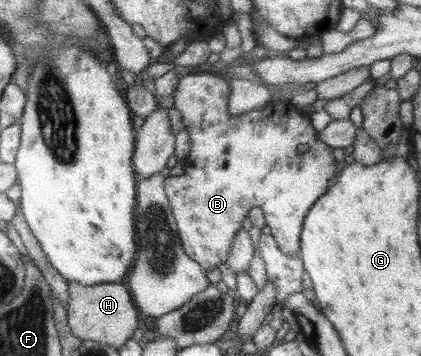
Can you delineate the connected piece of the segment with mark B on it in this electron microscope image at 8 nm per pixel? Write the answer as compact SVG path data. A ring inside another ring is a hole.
M194 72L186 74L179 78L177 88L173 94L174 108L179 111L183 118L183 125L189 132L191 139L191 149L189 156L183 160L185 166L183 167L184 173L177 177L164 178L164 188L173 212L173 217L177 225L177 231L182 243L182 248L185 253L194 259L203 269L215 269L219 264L226 261L229 255L231 244L233 243L236 233L242 229L243 220L247 217L252 207L261 207L264 211L266 225L271 228L271 236L274 237L277 247L285 255L298 255L300 251L300 234L302 226L307 215L307 212L313 207L313 204L327 191L329 187L329 179L335 175L337 171L338 162L333 155L333 149L327 143L319 140L319 134L315 132L315 128L311 124L311 119L305 113L302 113L297 106L291 105L287 102L270 102L262 107L262 109L248 112L237 117L229 115L227 109L227 101L231 94L231 87L227 83L227 78L221 78L219 73L215 72ZM305 144L308 145L308 150L300 154L297 152L297 146Z

